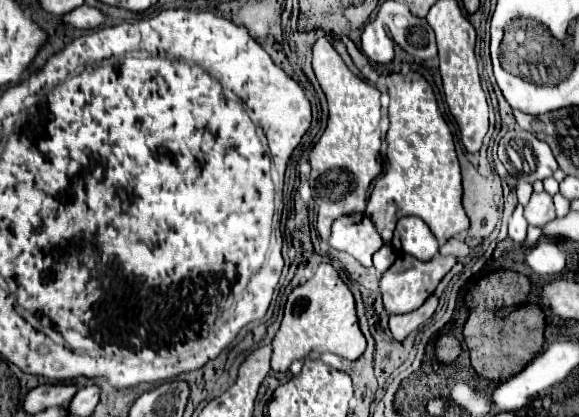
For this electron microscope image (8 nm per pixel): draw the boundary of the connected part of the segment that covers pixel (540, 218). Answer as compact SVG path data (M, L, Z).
M540 192L540 194L532 194L528 206L524 208L524 216L528 220L530 226L544 226L546 222L556 218L554 212L554 202L552 196L548 192Z

